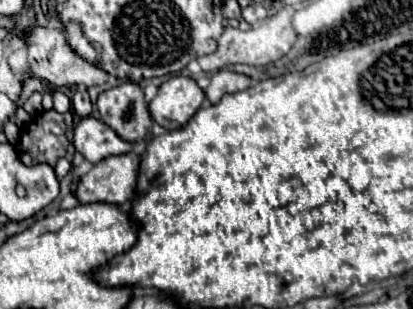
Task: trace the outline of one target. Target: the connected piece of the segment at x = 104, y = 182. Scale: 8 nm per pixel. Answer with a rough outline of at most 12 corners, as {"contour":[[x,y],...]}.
{"contour":[[138,154],[108,156],[80,178],[80,204],[128,206]]}

